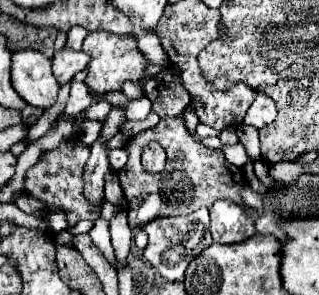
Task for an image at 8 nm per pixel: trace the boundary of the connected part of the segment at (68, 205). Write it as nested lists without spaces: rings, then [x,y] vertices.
[[[75,137],[63,139],[61,145],[53,151],[43,153],[43,159],[39,159],[25,175],[25,191],[31,193],[31,197],[39,201],[53,203],[51,207],[59,207],[65,211],[69,225],[75,225],[83,219],[97,221],[99,219],[99,207],[81,205],[83,203],[83,169],[89,159],[89,145],[83,141],[77,141]]]

